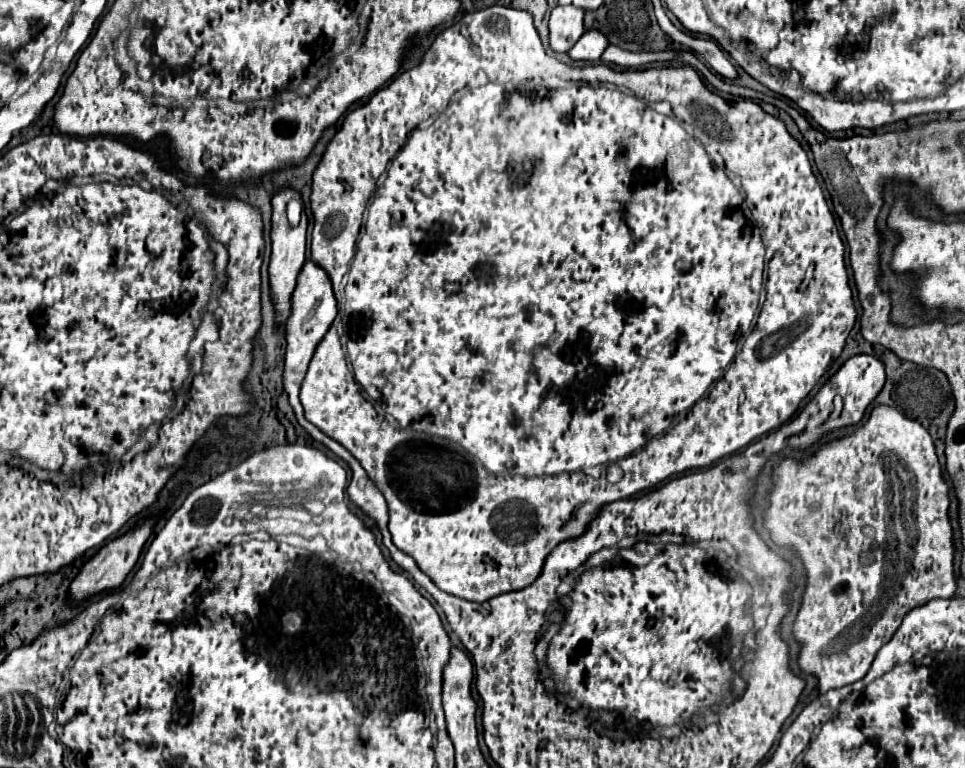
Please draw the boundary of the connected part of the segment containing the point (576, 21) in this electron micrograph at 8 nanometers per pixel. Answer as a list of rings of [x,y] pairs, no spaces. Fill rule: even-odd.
[[[575,5],[553,9],[549,19],[549,47],[553,51],[567,53],[577,43],[577,39],[585,33],[583,15],[585,11]]]

